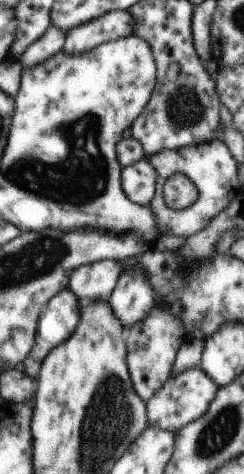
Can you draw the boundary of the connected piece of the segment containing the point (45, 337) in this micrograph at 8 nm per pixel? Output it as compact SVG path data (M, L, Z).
M68 289L48 303L48 309L42 310L36 328L36 343L23 361L24 372L36 381L39 369L50 350L66 341L76 329L81 314L80 301Z

